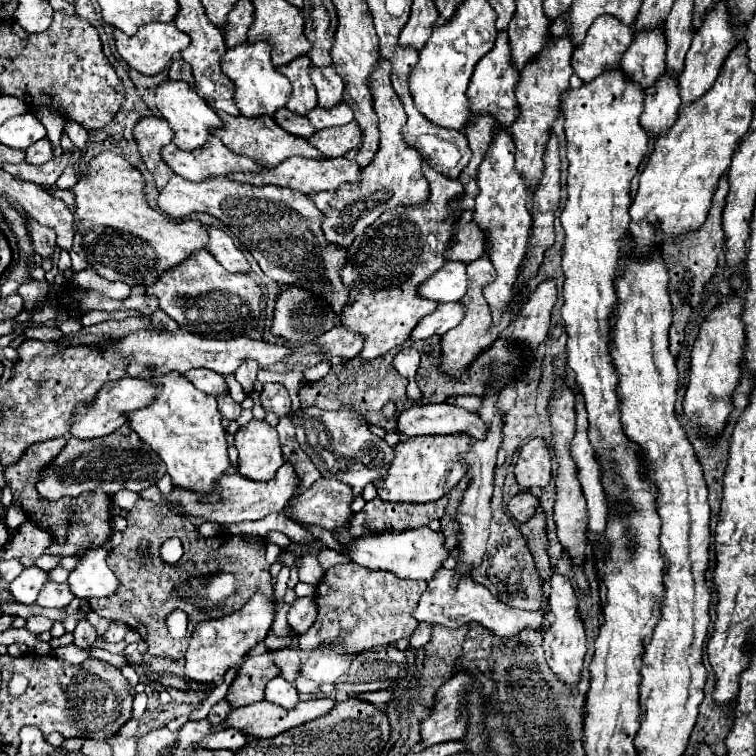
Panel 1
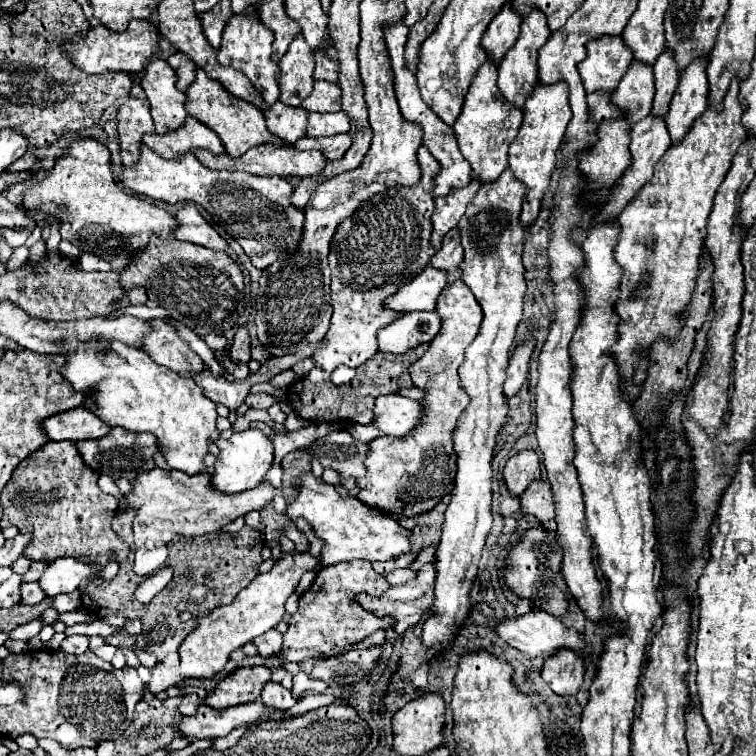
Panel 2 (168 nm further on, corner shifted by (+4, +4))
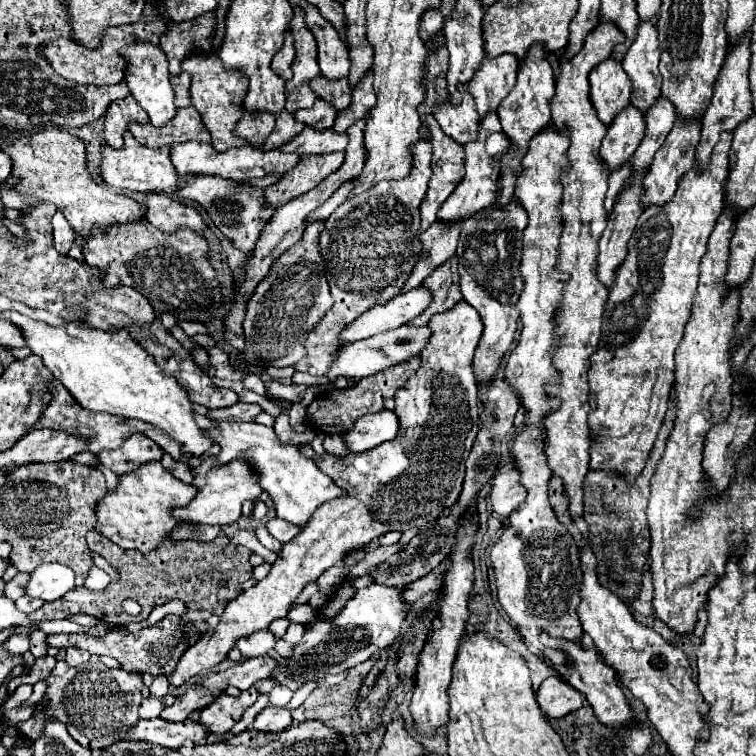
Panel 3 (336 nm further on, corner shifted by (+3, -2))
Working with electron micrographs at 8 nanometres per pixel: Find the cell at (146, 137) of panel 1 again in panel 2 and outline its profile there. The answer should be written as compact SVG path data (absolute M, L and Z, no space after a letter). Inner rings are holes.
M130 97L118 107L118 139L120 139L120 155L126 167L132 167L140 155L142 135L154 133L152 115L148 109L148 101Z

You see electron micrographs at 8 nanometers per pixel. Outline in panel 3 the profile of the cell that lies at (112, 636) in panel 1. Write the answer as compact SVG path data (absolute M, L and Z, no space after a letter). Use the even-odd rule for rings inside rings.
M167 615L165 619L161 619L151 627L141 629L141 631L131 633L131 635L119 633L119 631L111 631L101 639L85 637L85 635L47 635L47 645L79 647L79 649L85 649L85 651L95 653L95 655L109 655L109 657L115 657L125 671L149 673L153 677L171 675L179 657L187 649L187 643L189 643L189 639L183 635L183 629L179 625L179 617L175 617L175 615Z

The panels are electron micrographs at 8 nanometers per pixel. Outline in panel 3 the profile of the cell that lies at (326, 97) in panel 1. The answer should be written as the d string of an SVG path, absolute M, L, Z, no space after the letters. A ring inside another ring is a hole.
M317 99L311 109L299 109L295 113L295 119L303 121L305 125L313 125L317 129L331 127L335 123L335 117L337 117L337 109L323 99Z

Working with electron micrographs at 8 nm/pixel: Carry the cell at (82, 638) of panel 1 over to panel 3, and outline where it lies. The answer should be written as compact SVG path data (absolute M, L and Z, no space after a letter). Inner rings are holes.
M69 647L67 649L67 655L65 655L65 661L69 665L81 665L81 663L87 663L89 661L89 653L87 651L81 651L77 647Z

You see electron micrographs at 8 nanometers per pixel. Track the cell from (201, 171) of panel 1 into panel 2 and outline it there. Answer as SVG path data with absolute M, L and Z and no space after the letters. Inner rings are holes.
M190 115L186 117L186 123L178 131L172 131L170 135L158 133L144 135L142 143L148 145L158 155L162 155L164 159L178 159L178 155L182 157L186 151L192 149L208 149L216 155L224 153L224 145L218 141L218 135Z

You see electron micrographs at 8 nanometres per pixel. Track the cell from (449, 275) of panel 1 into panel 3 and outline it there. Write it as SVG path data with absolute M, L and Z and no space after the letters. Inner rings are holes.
M419 285L407 293L393 297L391 301L387 301L383 305L371 307L367 313L357 317L343 331L343 339L351 343L351 341L367 339L377 333L395 329L399 325L411 323L415 317L419 317L427 309L429 303L431 303L431 291L427 291L427 287L423 287L423 285Z

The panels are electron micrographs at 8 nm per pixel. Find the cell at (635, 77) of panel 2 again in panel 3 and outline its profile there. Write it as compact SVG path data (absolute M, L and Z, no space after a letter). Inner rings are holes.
M627 105L621 113L617 113L601 143L601 157L607 161L611 171L619 169L627 159L633 157L643 135L645 113L639 107Z

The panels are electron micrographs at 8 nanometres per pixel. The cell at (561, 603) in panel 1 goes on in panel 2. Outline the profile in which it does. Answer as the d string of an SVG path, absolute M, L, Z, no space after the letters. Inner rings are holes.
M560 649L554 657L548 657L544 661L542 679L554 693L572 697L578 693L584 679L582 659L578 659L574 651Z

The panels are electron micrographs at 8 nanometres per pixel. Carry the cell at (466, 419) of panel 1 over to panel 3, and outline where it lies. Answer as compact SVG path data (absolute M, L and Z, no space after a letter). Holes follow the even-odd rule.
M383 409L379 413L369 413L355 421L355 429L345 433L345 441L353 453L373 449L383 441L395 439L399 433L399 419L395 411Z

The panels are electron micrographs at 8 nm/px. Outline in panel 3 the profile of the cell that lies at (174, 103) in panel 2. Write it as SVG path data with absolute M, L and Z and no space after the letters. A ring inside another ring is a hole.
M135 43L131 45L131 49L127 49L127 53L123 53L123 57L129 57L129 73L125 77L127 87L131 89L131 95L135 97L135 101L147 111L151 125L161 127L165 123L169 123L177 109L173 105L173 89L169 83L169 69L167 69L167 57L163 57L163 51L155 45L149 43Z

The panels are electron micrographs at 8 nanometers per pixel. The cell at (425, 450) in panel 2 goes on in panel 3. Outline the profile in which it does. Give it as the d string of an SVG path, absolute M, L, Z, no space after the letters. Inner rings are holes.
M459 301L453 309L433 315L429 321L429 329L433 335L431 335L427 349L423 349L421 353L419 371L413 377L409 377L409 381L403 385L403 389L399 389L399 393L395 393L395 413L399 417L399 435L385 445L381 443L369 451L351 453L345 459L335 459L331 455L323 455L321 459L315 457L315 463L319 465L319 469L323 469L347 495L341 497L339 501L329 501L327 505L321 505L313 513L311 521L303 527L303 531L297 537L293 537L289 543L283 543L281 553L277 561L273 563L271 571L267 573L267 577L261 579L255 587L243 591L237 599L233 599L227 605L213 635L211 637L203 635L187 647L187 651L179 659L175 673L169 675L169 683L173 687L181 687L185 681L191 681L199 673L211 671L217 663L227 659L227 653L235 647L235 643L241 637L251 635L253 631L263 631L269 627L271 621L287 617L301 589L309 581L315 581L325 569L337 565L343 559L343 553L347 553L347 549L367 545L387 531L407 531L411 527L417 527L417 529L425 527L433 523L441 515L443 509L455 505L455 501L461 495L461 485L465 477L465 461L469 457L469 451L479 431L479 389L471 373L471 361L473 361L473 353L483 331L483 323L481 323L479 313L475 313L471 305L467 305L465 301Z

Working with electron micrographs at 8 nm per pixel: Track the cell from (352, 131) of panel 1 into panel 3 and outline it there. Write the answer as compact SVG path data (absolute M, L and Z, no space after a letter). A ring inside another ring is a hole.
M343 151L325 153L325 155L305 155L303 161L285 173L277 183L265 189L265 199L269 205L283 205L297 195L307 193L327 175L335 173L345 159Z

